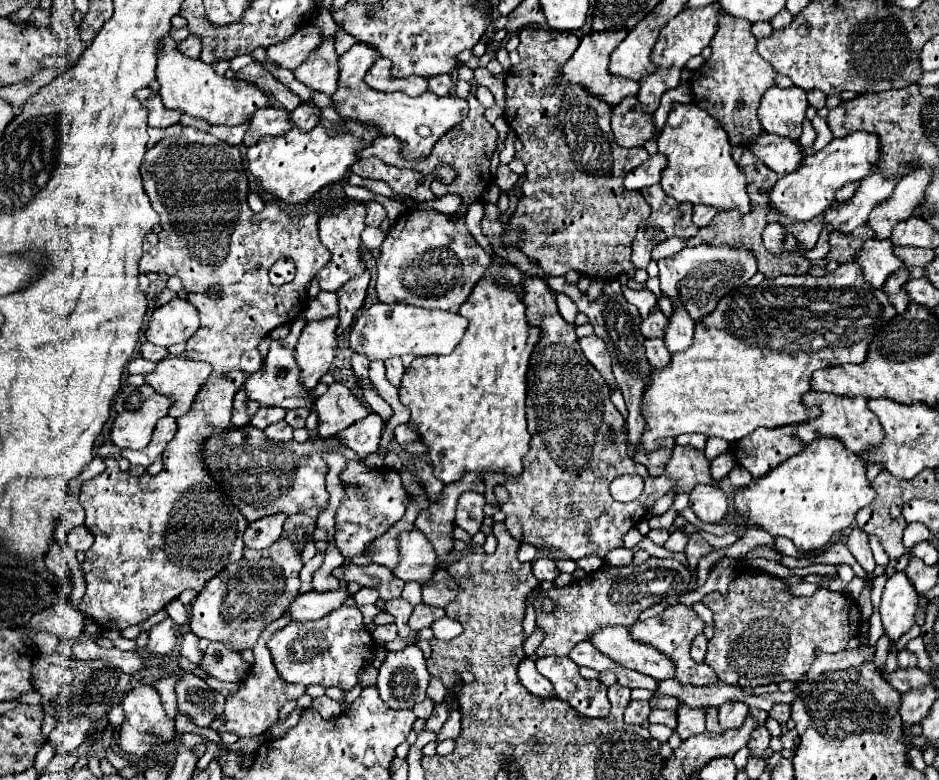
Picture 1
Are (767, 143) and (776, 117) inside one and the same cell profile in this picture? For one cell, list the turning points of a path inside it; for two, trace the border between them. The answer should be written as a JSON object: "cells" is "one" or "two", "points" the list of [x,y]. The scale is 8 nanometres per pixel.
{"cells":"two","points":[[763,131],[768,132],[769,134],[782,136],[782,139],[791,139],[794,143],[798,143]]}

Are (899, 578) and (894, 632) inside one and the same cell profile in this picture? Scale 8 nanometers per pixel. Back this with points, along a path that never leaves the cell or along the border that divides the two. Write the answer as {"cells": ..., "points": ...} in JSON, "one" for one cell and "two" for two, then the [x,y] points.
{"cells":"one","points":[[899,603]]}

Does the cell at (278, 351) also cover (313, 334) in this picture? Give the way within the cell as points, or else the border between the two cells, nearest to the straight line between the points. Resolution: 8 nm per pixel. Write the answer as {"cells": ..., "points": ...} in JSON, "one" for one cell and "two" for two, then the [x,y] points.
{"cells":"two","points":[[308,321],[294,349],[294,359],[297,363],[298,371],[300,371],[299,380],[301,385]]}

